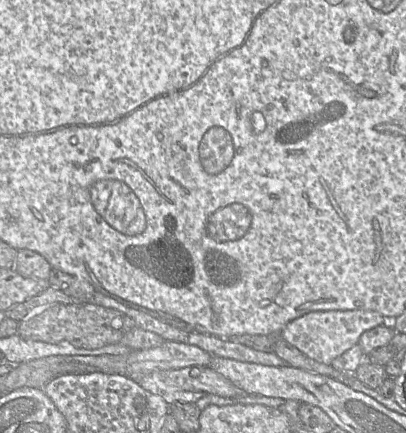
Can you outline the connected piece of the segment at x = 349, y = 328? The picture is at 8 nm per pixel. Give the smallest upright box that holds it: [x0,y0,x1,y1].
[279,310,390,365]

